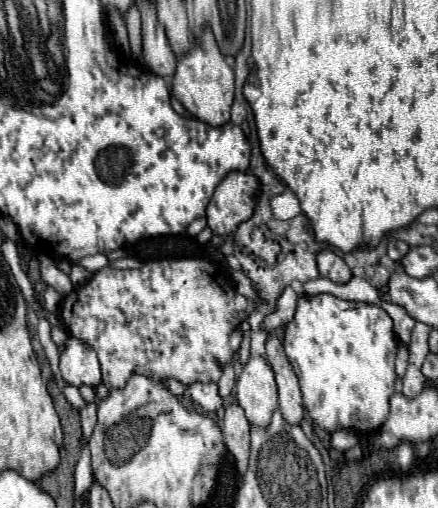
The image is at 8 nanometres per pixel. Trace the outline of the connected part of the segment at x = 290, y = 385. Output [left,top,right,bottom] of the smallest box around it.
[266,333,302,423]

